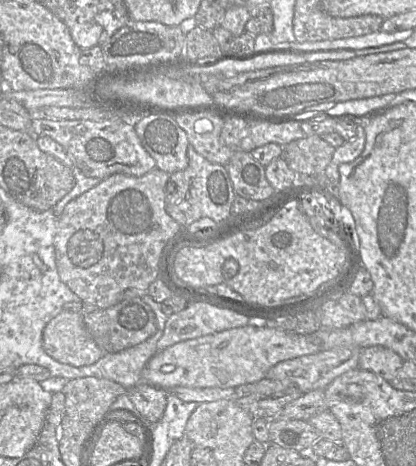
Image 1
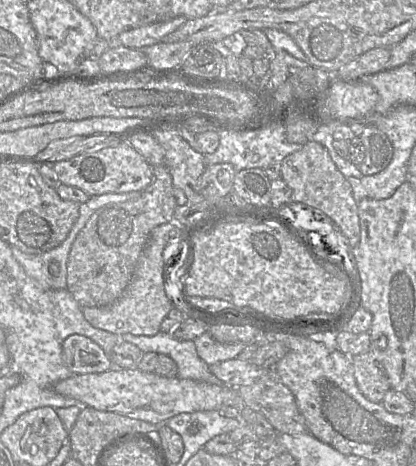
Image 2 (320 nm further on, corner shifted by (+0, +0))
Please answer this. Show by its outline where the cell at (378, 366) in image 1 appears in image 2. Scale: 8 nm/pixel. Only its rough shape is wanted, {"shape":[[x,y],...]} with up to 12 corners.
{"shape":[[370,352],[350,357],[356,384],[373,403],[390,389]]}

